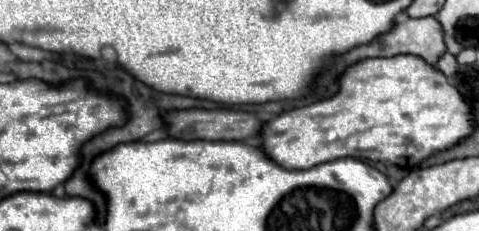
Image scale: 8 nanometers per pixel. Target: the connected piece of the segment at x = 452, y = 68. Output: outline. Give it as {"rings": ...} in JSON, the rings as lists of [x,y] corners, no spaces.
{"rings":[[[445,53],[439,61],[437,61],[437,69],[443,71],[447,77],[455,77],[457,75],[457,57],[451,53]]]}

